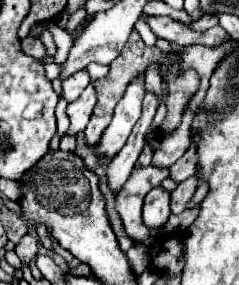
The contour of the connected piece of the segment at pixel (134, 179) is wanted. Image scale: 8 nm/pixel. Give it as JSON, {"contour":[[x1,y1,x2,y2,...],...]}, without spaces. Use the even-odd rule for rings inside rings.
{"contour":[[154,166,134,168,126,186,118,194,116,212,122,220,122,226,128,238,134,240,136,244,144,244,148,248,152,246,152,234,142,222,142,202,144,202,144,196,152,188,160,186,162,180,166,178,168,178,168,170,158,170]]}

